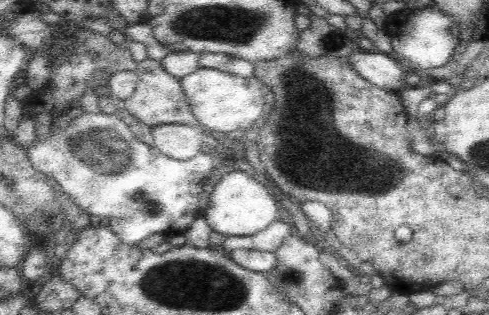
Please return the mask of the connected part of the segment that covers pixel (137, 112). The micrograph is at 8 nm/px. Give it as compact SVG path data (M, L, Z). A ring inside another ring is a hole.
M147 59L139 63L135 70L138 81L133 94L120 102L121 107L130 112L139 123L151 128L161 124L185 124L199 126L191 112L180 79L167 74L161 62Z

